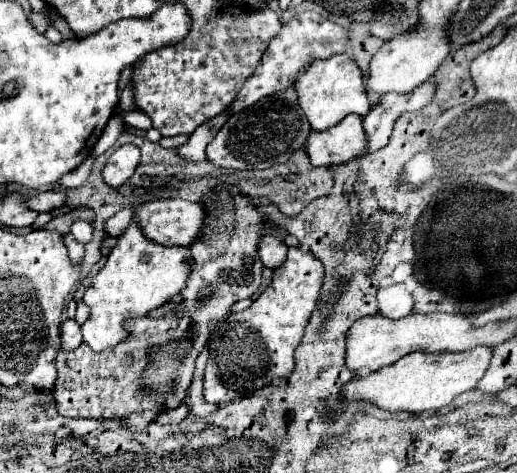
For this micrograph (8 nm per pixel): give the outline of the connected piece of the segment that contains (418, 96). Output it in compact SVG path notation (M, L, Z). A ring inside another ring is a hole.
M431 77L425 83L421 83L419 87L415 87L413 93L383 95L383 99L379 103L375 103L369 111L369 115L365 115L365 119L363 119L363 127L365 127L365 133L369 139L367 151L371 153L371 151L385 147L391 137L395 119L405 111L415 111L415 109L421 109L427 103L431 103L435 89L437 89L437 83Z

